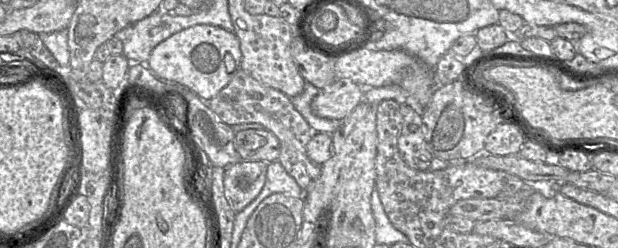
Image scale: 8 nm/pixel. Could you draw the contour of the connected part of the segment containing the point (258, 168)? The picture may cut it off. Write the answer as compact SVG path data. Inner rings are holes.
M240 161L225 168L224 193L232 209L238 213L261 192L268 163Z

